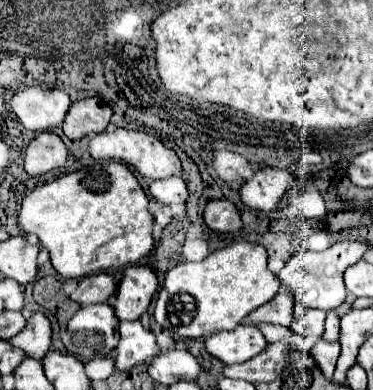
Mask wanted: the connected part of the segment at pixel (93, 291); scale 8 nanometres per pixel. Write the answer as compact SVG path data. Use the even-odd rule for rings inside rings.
M101 272L101 274L91 274L83 280L79 280L77 290L71 294L71 300L87 306L87 304L99 304L99 302L107 302L109 296L115 292L115 280Z

